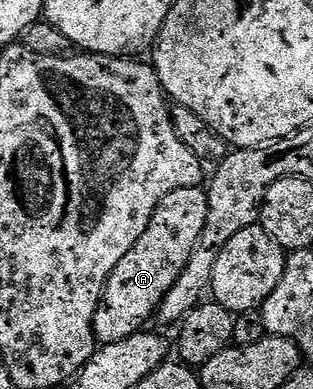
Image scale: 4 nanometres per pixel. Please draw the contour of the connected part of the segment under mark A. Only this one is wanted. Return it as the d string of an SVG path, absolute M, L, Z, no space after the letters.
M185 187L165 195L151 216L145 235L123 256L121 263L109 275L107 286L95 306L95 340L99 345L117 343L140 332L150 317L159 312L159 305L169 291L181 279L181 271L189 263L201 231L205 231L205 219L209 215L206 192L199 187Z

